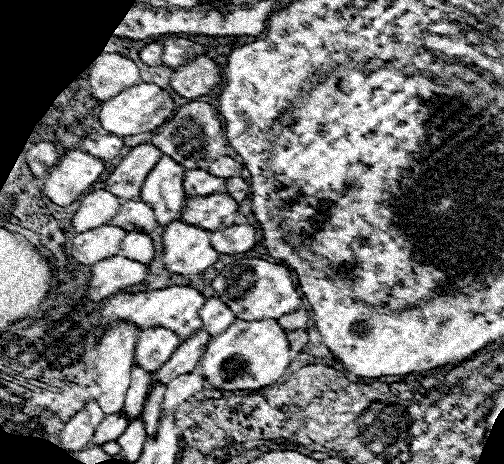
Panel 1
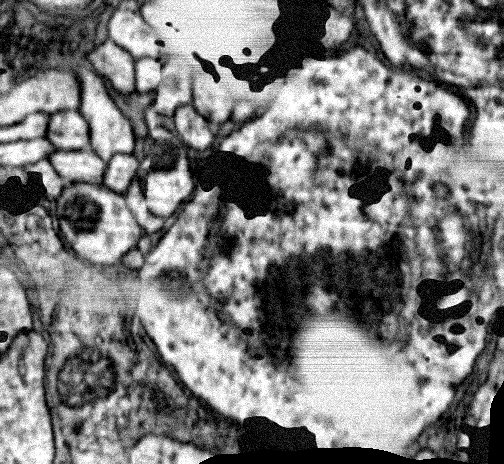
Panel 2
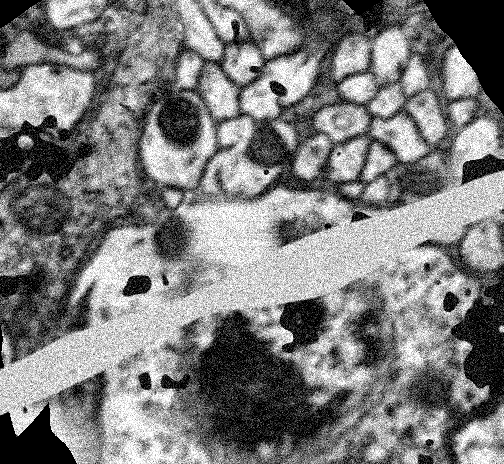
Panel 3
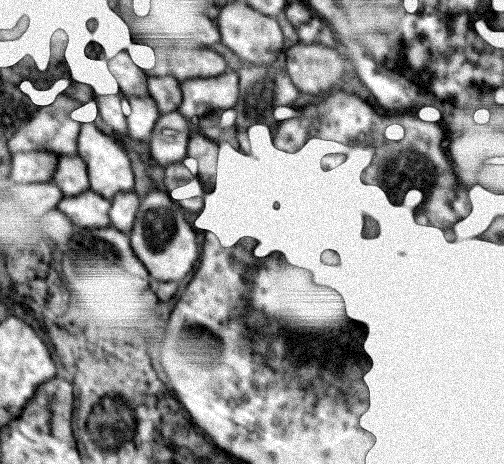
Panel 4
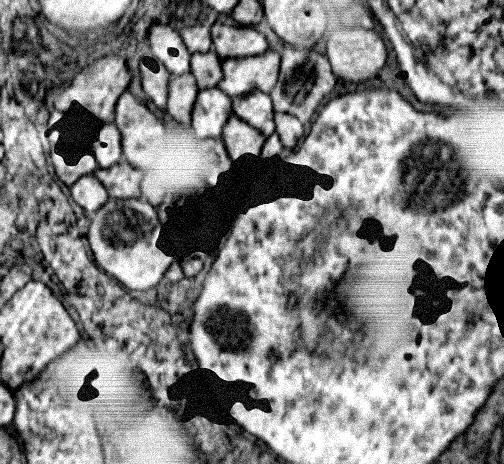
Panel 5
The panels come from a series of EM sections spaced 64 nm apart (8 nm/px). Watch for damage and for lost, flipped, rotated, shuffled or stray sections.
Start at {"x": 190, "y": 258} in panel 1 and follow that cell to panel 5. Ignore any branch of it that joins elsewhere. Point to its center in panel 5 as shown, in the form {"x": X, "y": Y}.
{"x": 213, "y": 108}

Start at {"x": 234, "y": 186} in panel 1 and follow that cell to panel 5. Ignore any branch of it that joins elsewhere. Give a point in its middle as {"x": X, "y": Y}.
{"x": 273, "y": 146}

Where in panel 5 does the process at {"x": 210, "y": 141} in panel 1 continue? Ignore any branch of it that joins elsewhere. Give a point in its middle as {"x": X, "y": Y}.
{"x": 306, "y": 79}

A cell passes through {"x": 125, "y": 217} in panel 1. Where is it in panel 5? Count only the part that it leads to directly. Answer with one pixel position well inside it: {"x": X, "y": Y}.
{"x": 207, "y": 68}

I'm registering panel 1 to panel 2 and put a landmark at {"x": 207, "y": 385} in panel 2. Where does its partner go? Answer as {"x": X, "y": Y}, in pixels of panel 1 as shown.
{"x": 473, "y": 338}

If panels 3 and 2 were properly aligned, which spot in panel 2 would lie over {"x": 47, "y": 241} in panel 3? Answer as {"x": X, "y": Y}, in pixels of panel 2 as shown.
{"x": 121, "y": 393}

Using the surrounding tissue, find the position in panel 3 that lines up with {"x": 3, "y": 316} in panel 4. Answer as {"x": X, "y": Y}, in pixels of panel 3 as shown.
{"x": 87, "y": 71}

